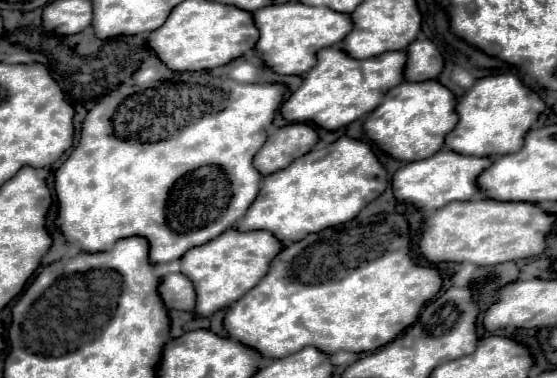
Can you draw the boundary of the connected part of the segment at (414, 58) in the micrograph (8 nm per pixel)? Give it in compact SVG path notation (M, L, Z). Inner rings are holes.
M418 38L408 46L406 80L410 80L410 82L434 80L440 76L442 68L444 68L442 54L432 40Z

